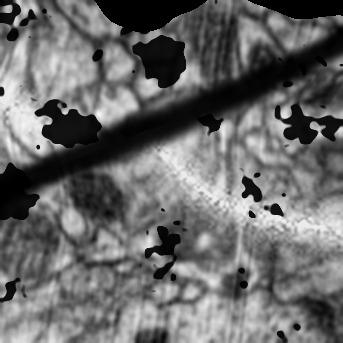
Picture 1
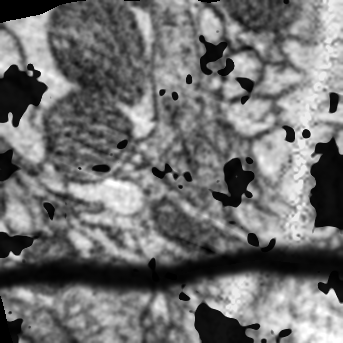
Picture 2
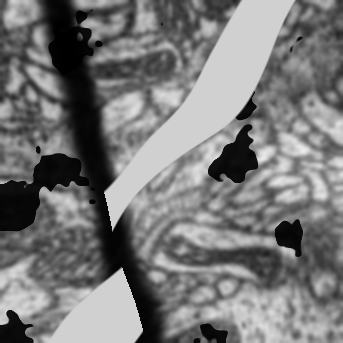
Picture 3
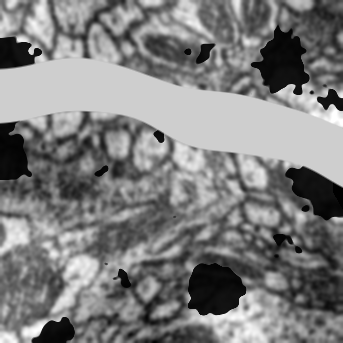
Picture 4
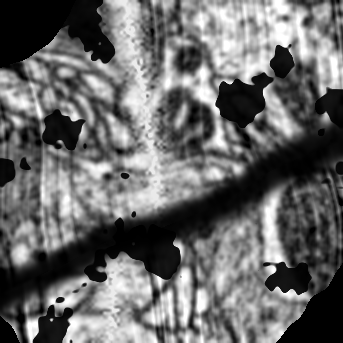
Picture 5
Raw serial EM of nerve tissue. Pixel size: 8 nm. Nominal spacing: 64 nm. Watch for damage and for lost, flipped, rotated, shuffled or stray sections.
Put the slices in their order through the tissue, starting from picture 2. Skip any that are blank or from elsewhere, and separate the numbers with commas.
2, 4, 3, 5, 1

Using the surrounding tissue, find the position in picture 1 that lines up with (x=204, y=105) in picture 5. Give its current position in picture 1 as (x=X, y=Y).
(x=191, y=262)

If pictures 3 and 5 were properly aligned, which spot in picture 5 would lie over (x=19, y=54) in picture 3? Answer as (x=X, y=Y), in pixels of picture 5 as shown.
(x=177, y=331)

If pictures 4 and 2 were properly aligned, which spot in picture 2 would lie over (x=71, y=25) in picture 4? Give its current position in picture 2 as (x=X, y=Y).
(x=285, y=104)

